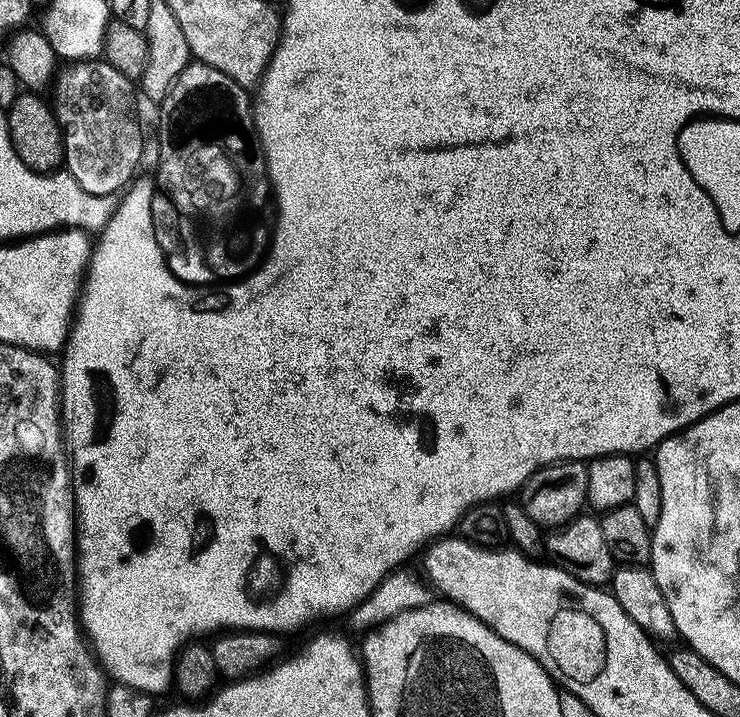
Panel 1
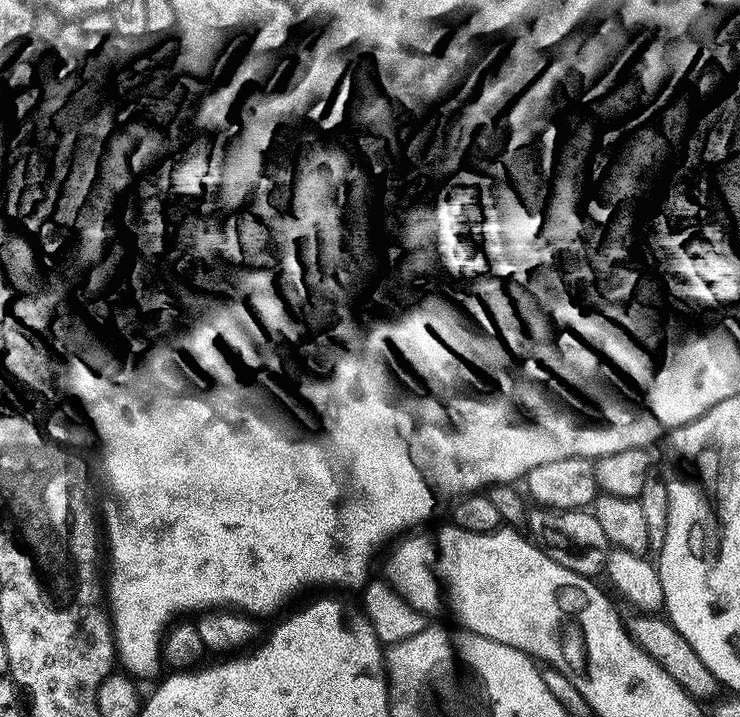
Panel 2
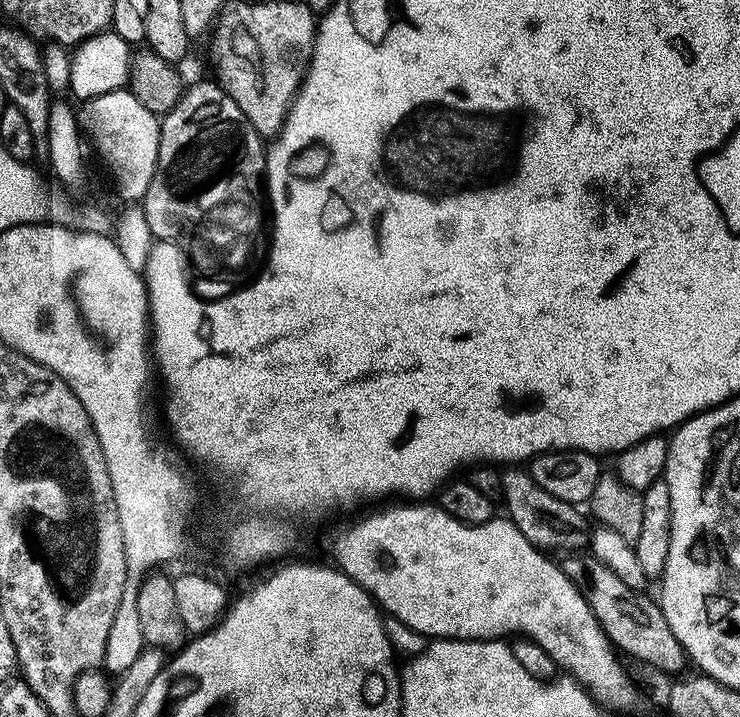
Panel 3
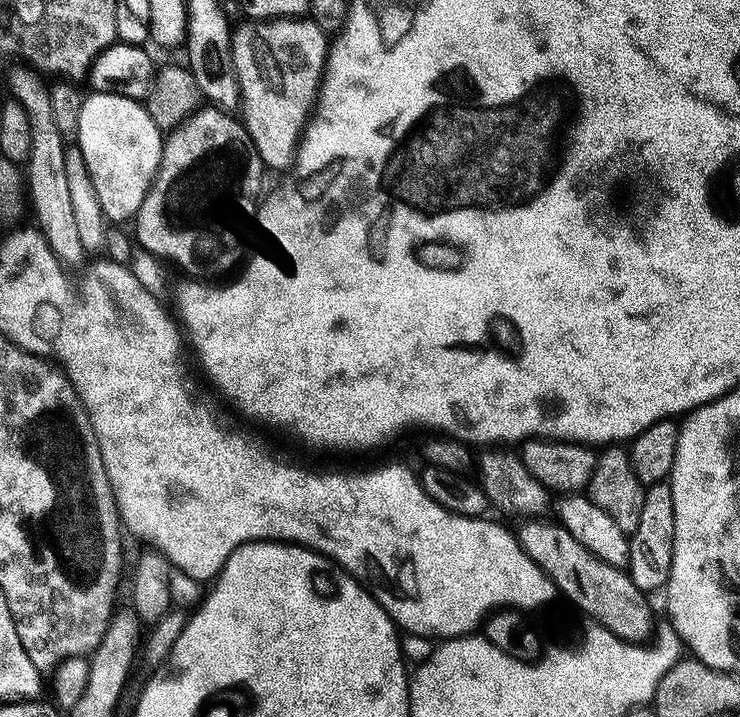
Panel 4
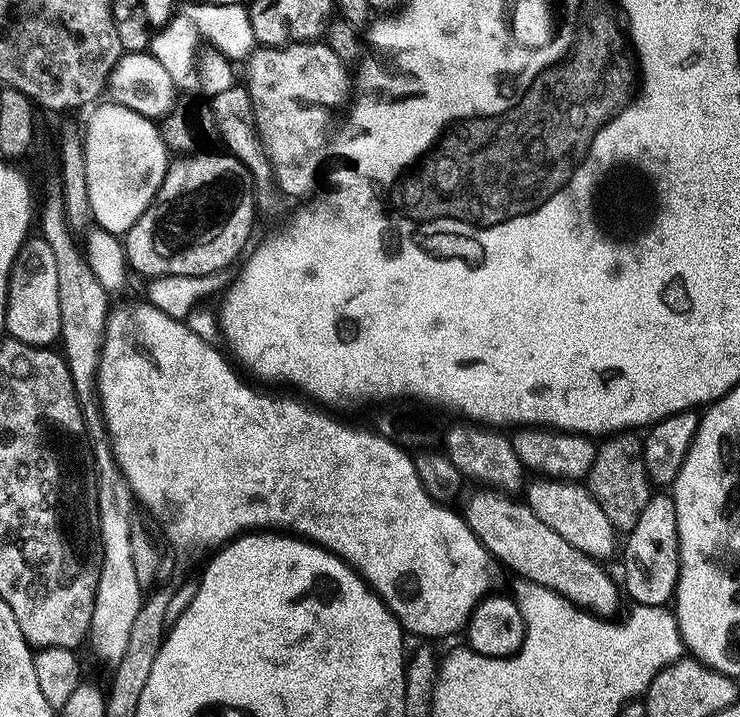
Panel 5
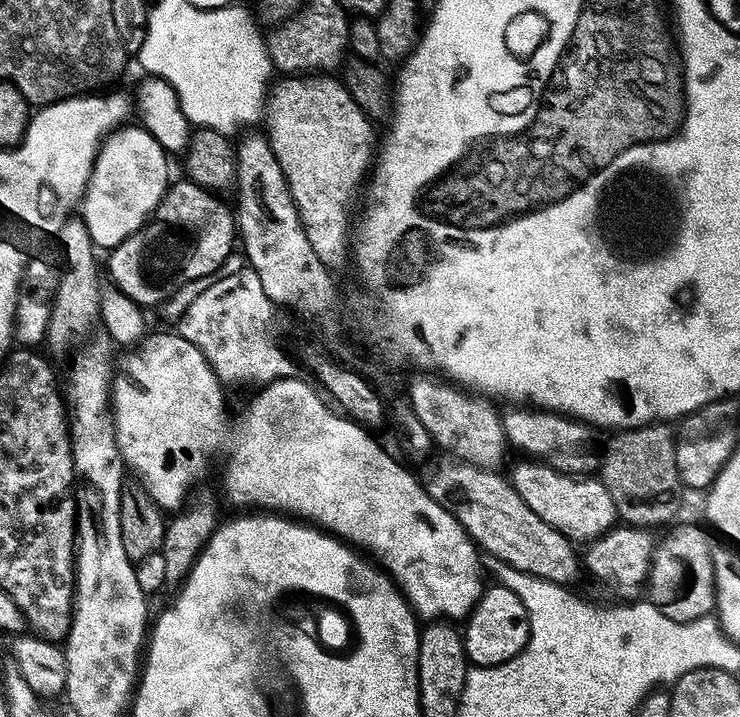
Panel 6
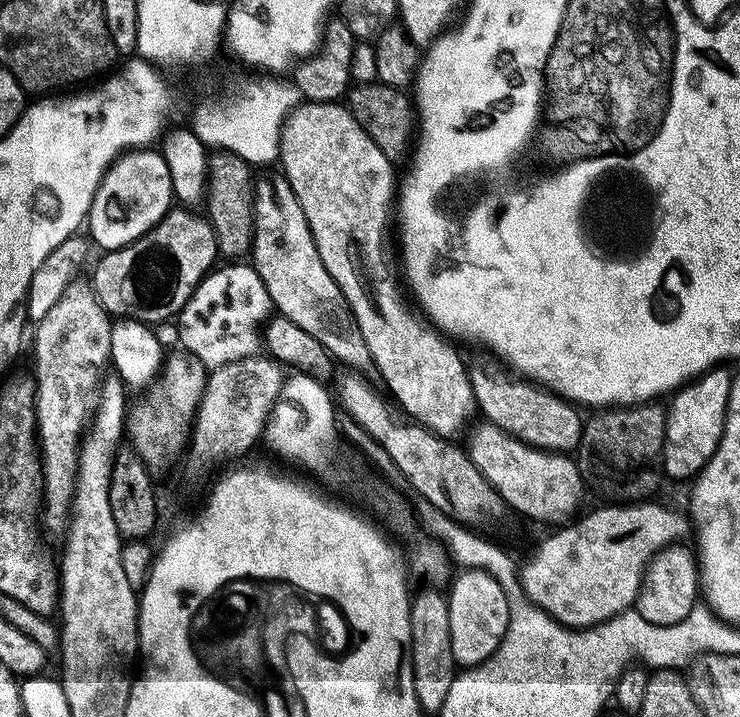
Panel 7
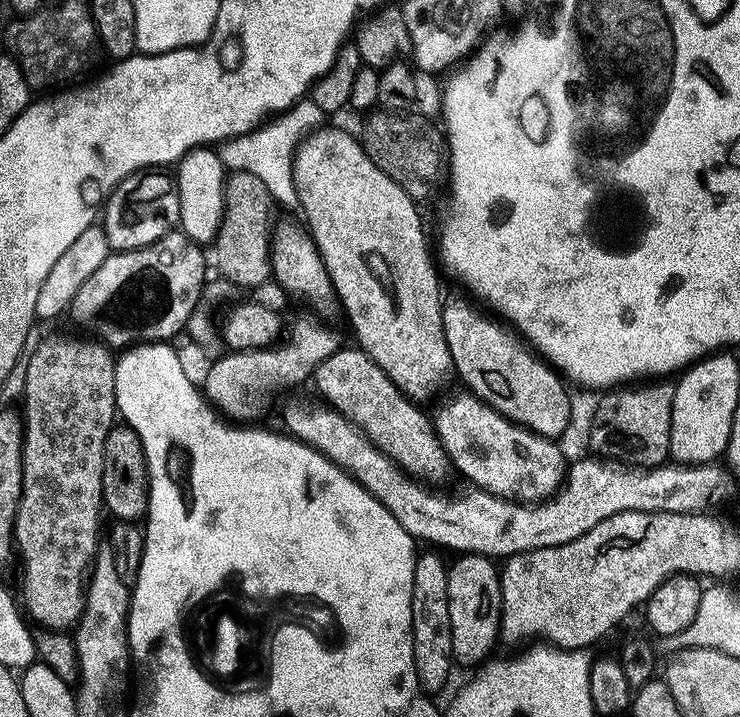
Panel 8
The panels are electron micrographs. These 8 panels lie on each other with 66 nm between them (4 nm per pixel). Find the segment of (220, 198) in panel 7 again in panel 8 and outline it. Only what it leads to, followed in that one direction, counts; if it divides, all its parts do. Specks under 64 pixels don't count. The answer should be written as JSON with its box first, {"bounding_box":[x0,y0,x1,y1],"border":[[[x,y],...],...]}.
{"bounding_box":[214,172,278,289],"border":[[[234,172],[229,175],[224,221],[214,245],[214,268],[237,289],[260,288],[267,280],[273,279],[272,237],[278,224],[276,211],[278,205],[275,198],[259,178],[254,178],[254,174]]]}

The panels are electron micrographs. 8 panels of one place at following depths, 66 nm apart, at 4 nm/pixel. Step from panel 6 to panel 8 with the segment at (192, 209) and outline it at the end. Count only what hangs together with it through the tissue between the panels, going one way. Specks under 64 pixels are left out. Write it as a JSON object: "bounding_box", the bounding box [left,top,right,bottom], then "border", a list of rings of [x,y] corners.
{"bounding_box":[70,230,210,350],"border":[[[175,230],[169,233],[168,236],[162,237],[160,241],[154,242],[152,245],[146,246],[144,249],[136,249],[133,252],[117,252],[115,254],[109,255],[109,258],[103,266],[101,266],[98,271],[94,274],[94,278],[90,278],[84,285],[75,289],[74,295],[70,300],[70,316],[74,319],[84,322],[89,320],[94,327],[100,332],[108,332],[102,337],[103,343],[107,345],[109,349],[119,350],[127,349],[129,346],[137,346],[141,344],[162,344],[165,343],[166,336],[176,336],[187,329],[188,323],[198,309],[201,307],[202,297],[205,295],[205,287],[209,283],[210,275],[208,276],[208,268],[210,272],[210,260],[204,257],[205,249],[191,240],[183,230]]]}

